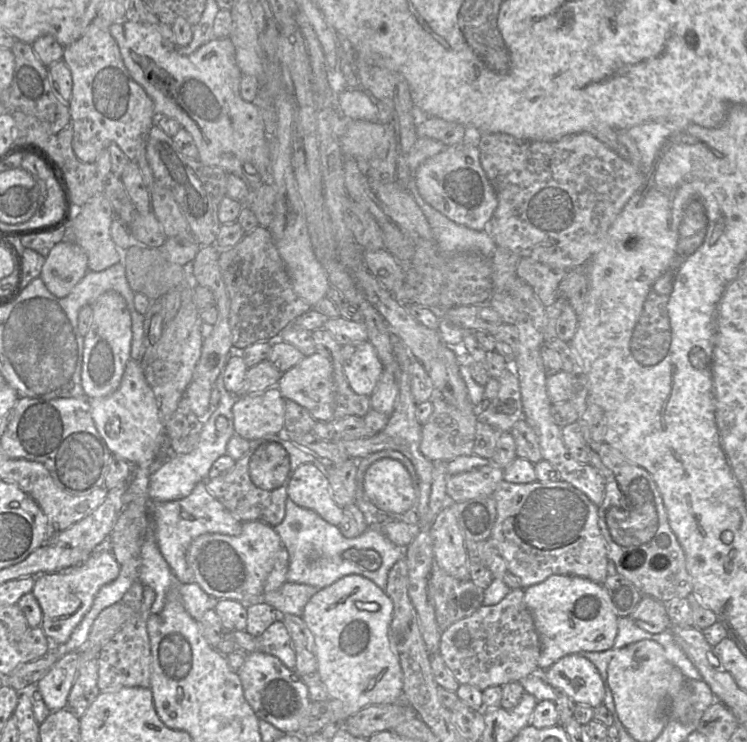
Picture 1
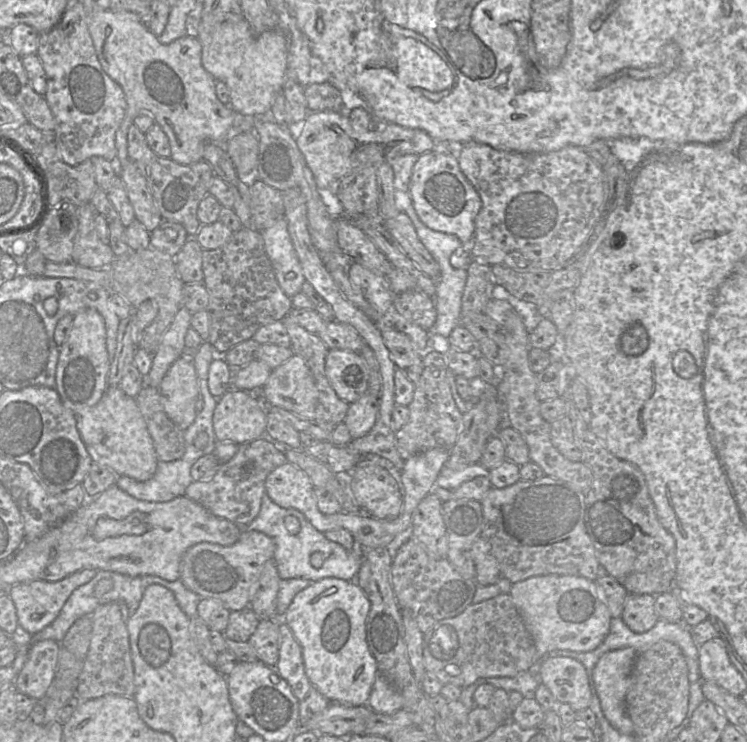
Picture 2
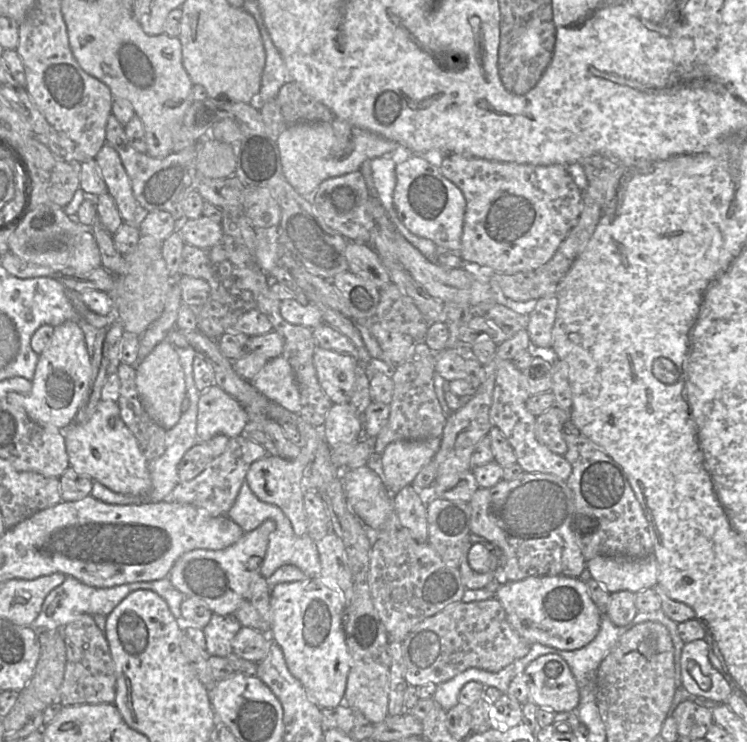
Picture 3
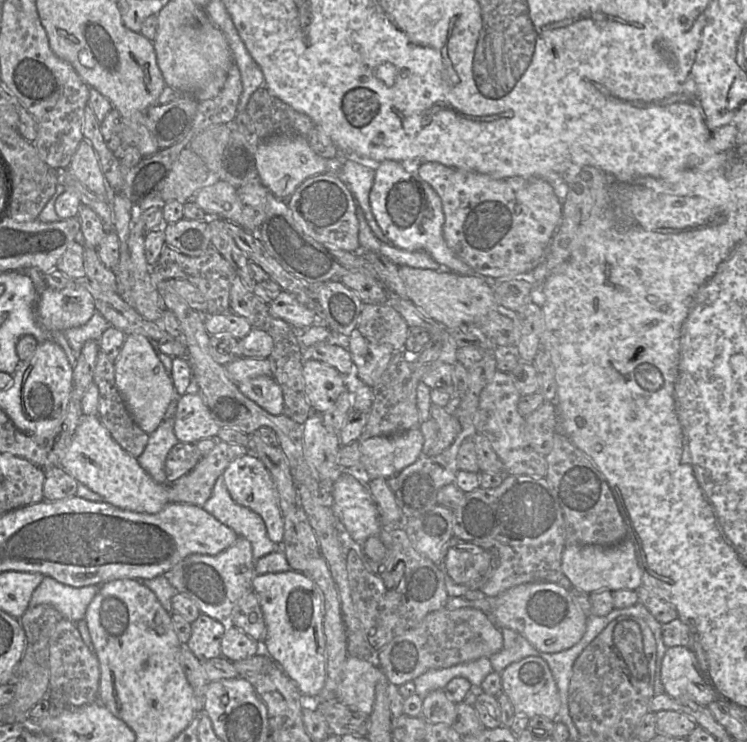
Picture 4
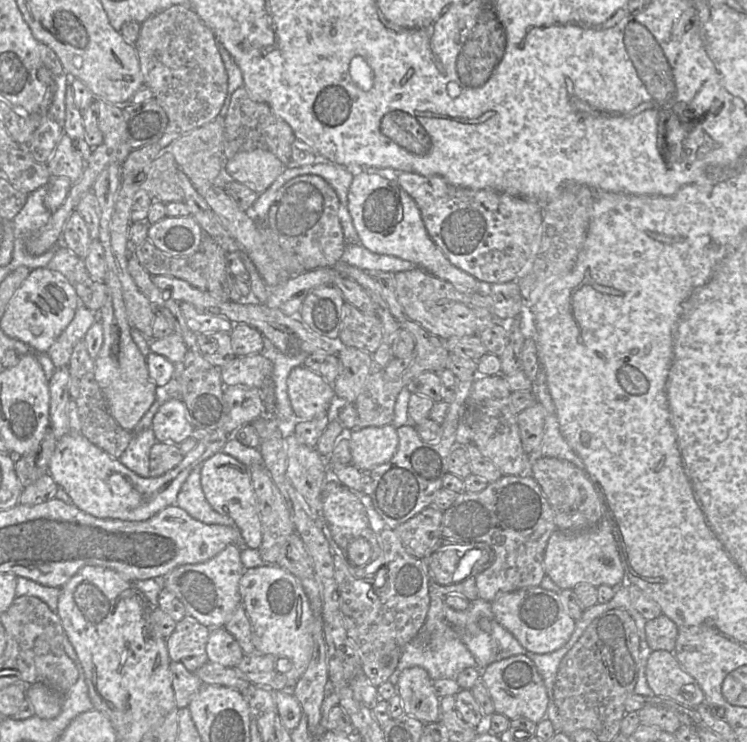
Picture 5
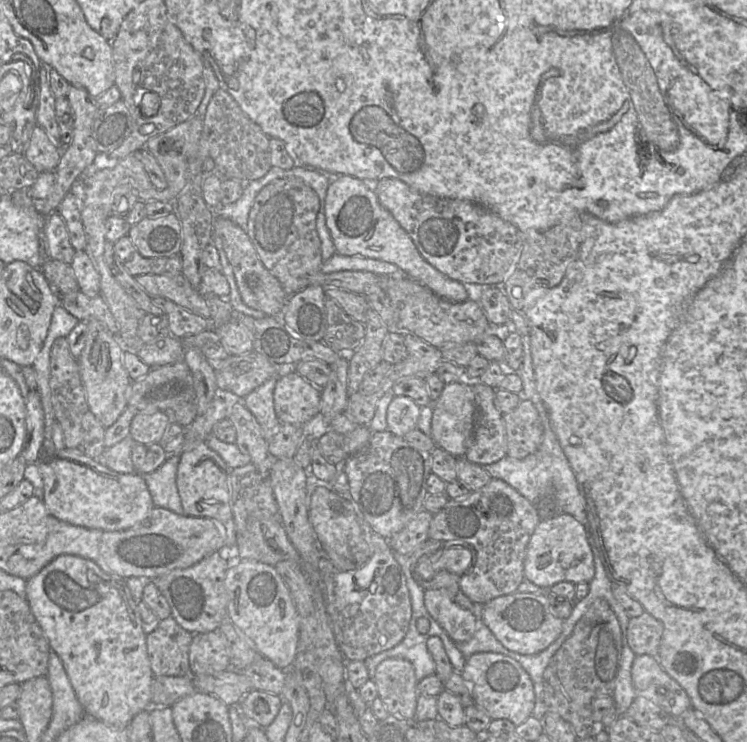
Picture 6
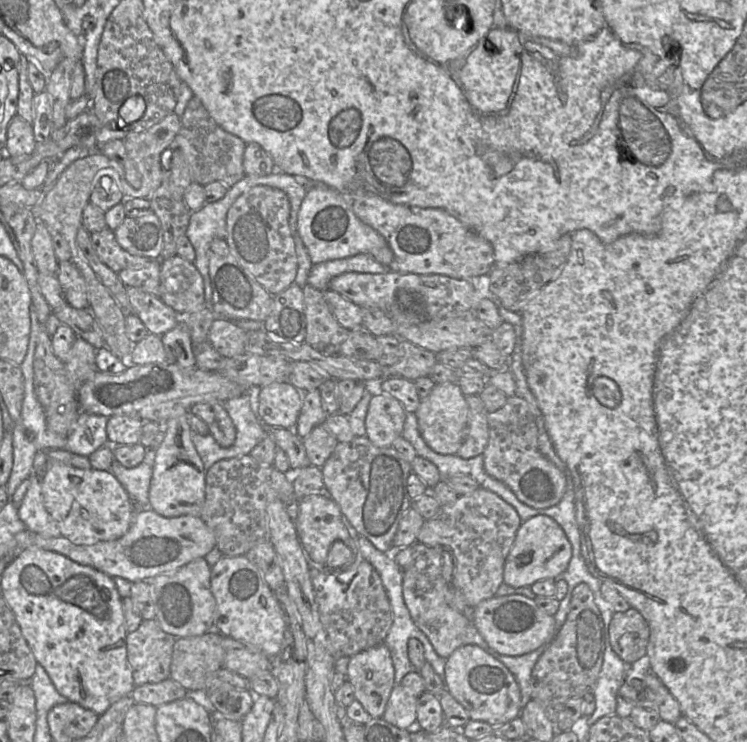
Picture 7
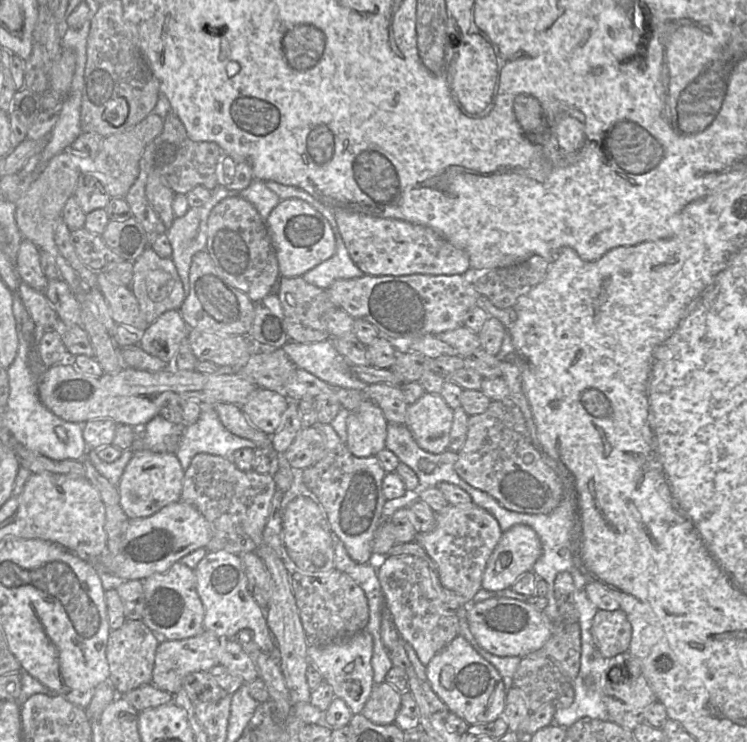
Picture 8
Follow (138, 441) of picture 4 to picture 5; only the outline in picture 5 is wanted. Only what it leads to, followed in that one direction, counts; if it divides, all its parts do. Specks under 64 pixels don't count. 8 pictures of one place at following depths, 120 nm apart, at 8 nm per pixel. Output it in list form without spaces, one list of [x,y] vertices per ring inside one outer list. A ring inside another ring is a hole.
[[[82,341],[73,348],[67,369],[69,371],[69,402],[75,404],[79,417],[77,431],[72,432],[80,433],[91,443],[118,459],[126,450],[134,433],[123,429],[110,414],[104,394],[95,380],[94,358],[89,355]]]

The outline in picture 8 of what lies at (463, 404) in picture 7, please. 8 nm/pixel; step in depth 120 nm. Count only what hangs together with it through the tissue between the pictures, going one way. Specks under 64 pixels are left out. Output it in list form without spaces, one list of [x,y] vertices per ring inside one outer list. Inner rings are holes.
[[[424,393],[415,403],[408,405],[405,425],[421,449],[432,454],[439,454],[449,449],[453,418],[454,410],[445,402],[440,393]]]

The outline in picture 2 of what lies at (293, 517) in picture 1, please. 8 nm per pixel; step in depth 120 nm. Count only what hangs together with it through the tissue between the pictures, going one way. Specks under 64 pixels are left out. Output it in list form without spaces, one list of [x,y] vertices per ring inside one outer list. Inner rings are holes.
[[[264,496],[259,514],[247,528],[262,532],[274,540],[275,551],[272,559],[276,562],[282,580],[300,578],[316,582],[324,578],[337,578],[355,581],[363,559],[362,548],[354,543],[354,549],[348,550],[328,540],[324,533],[318,531],[296,509],[282,508],[268,496]],[[287,516],[294,516],[300,521],[300,531],[295,535],[291,534],[284,524],[284,518]]]

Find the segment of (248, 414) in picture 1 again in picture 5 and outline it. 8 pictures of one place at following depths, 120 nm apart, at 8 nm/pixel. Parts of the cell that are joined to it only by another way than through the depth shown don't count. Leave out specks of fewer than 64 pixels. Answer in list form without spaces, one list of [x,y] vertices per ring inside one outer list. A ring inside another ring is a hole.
[[[171,398],[165,401],[155,413],[151,429],[159,443],[179,445],[190,438],[193,428],[187,420],[182,400]]]

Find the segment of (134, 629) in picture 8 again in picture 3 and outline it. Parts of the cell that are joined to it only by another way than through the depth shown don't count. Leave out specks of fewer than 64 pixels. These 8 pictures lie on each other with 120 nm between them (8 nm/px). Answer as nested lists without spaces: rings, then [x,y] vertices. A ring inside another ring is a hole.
[[[213,614],[202,629],[205,636],[205,651],[211,656],[227,657],[232,652],[232,640],[241,629],[234,615]]]

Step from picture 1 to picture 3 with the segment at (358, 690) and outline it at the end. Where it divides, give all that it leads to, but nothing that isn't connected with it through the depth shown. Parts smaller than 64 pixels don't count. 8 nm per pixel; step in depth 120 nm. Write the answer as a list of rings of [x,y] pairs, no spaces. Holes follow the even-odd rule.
[[[318,578],[279,583],[271,588],[271,628],[267,634],[282,650],[290,673],[297,678],[308,694],[321,706],[332,707],[345,704],[347,676],[354,659],[350,654],[342,625],[345,598],[342,591],[334,590]]]

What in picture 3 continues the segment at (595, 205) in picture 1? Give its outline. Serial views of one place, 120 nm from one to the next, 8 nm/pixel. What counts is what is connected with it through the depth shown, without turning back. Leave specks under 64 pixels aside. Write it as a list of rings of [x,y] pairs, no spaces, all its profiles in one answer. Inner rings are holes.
[[[452,153],[441,158],[439,168],[461,190],[466,200],[459,255],[463,261],[476,263],[489,272],[534,272],[553,257],[582,210],[582,190],[564,164],[518,164]]]

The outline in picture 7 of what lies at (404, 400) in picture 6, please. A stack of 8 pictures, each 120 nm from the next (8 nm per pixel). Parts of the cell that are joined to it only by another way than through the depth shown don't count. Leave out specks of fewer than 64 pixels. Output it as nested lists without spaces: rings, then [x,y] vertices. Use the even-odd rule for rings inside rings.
[[[388,394],[373,395],[365,417],[365,436],[376,447],[389,447],[401,437],[407,413]]]

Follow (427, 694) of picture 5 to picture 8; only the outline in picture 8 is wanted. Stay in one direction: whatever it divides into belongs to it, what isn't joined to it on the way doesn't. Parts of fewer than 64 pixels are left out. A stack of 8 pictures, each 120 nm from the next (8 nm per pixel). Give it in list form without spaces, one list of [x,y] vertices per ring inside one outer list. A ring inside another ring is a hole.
[[[368,631],[343,641],[308,647],[310,667],[321,675],[324,683],[332,687],[335,697],[343,700],[353,714],[362,714],[375,685],[371,665],[373,648],[373,636]]]

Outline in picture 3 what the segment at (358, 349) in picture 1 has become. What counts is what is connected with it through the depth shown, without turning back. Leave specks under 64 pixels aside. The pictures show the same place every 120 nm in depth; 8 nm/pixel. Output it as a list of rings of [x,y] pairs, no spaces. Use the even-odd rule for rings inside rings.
[[[317,348],[313,357],[318,381],[332,403],[350,402],[359,372],[359,360]]]

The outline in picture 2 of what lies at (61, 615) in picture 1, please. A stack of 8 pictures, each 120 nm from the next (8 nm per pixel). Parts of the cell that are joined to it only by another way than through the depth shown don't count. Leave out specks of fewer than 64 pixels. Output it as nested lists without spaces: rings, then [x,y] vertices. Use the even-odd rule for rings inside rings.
[[[86,569],[75,572],[59,581],[34,580],[8,587],[6,594],[15,605],[19,628],[29,634],[36,634],[50,625],[59,615],[72,592],[89,583],[98,572],[99,570],[96,569]]]

